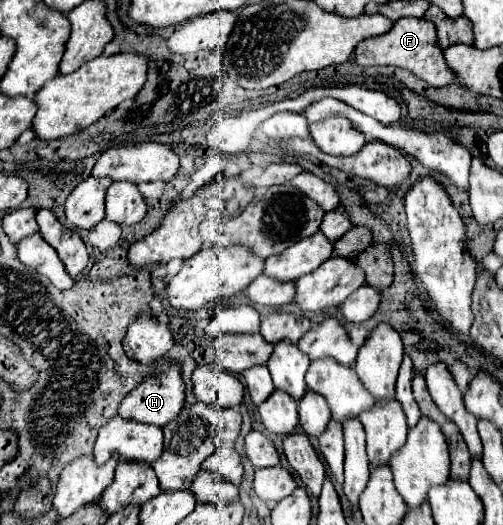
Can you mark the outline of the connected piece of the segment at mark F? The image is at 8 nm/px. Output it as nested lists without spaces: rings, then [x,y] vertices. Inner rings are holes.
[[[405,18],[397,20],[393,28],[379,38],[373,40],[363,40],[359,48],[355,48],[355,64],[359,66],[395,66],[395,68],[405,68],[413,72],[417,78],[427,82],[433,88],[447,86],[455,80],[453,70],[445,64],[443,60],[443,50],[437,48],[437,38],[435,38],[435,28],[423,18]]]

